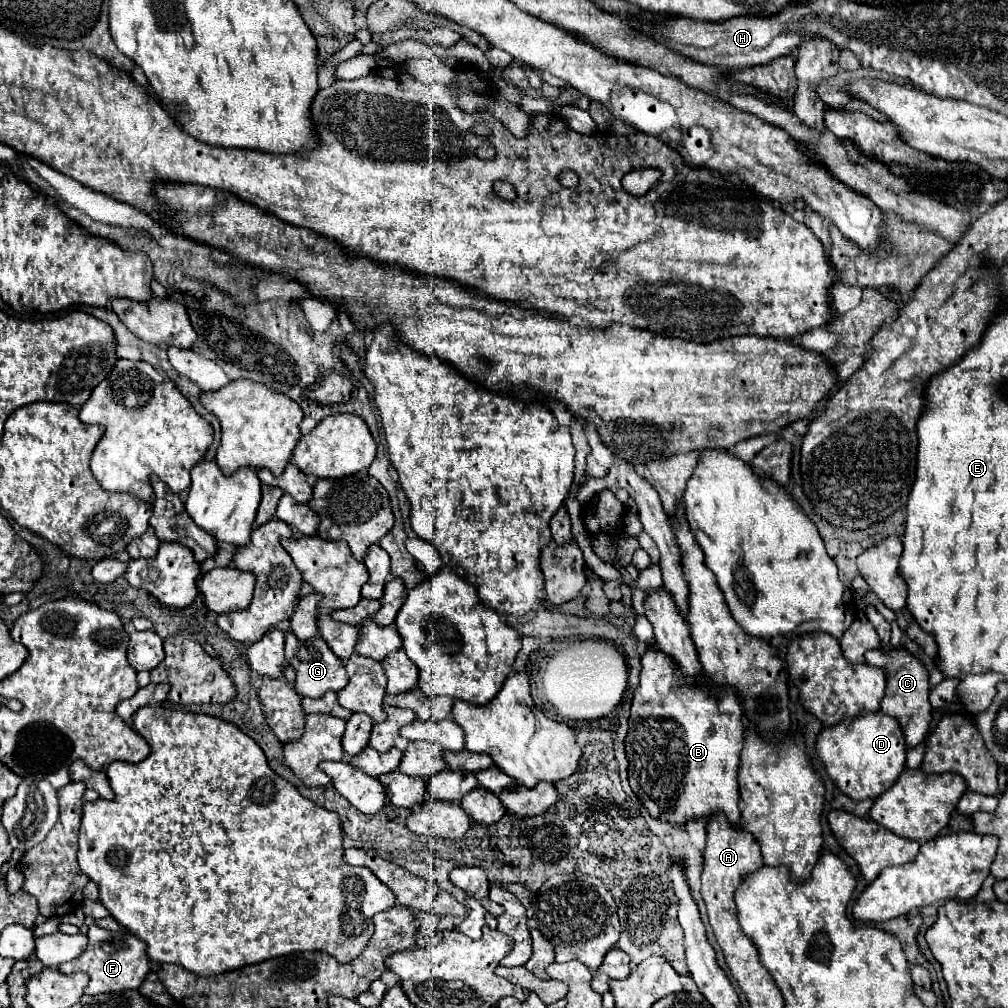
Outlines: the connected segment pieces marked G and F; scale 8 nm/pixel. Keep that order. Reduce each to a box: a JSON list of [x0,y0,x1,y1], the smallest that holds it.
[[285,632,349,698],[59,926,151,996]]

